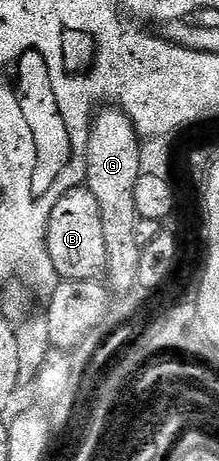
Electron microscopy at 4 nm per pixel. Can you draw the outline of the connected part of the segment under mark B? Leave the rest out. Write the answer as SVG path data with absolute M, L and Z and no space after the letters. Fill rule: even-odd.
M87 186L71 188L65 196L56 200L56 205L48 215L46 239L50 262L61 281L100 282L105 279L108 270L105 231L102 230L98 202Z

